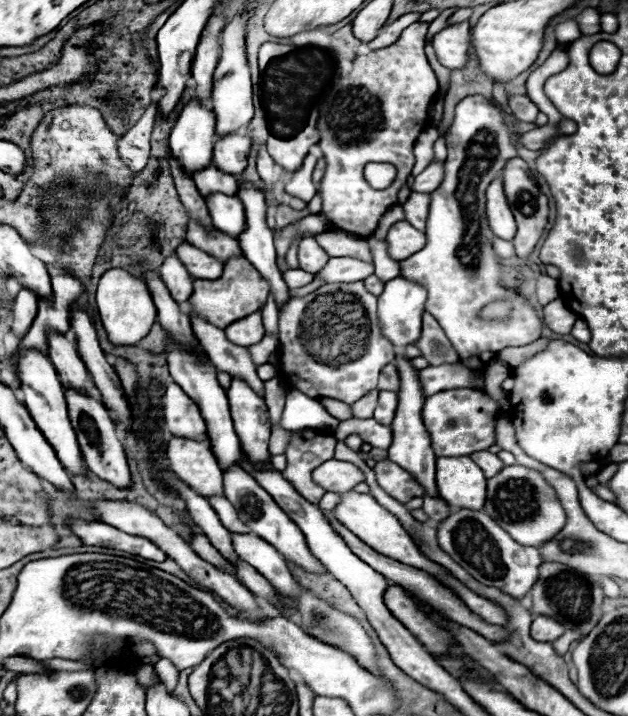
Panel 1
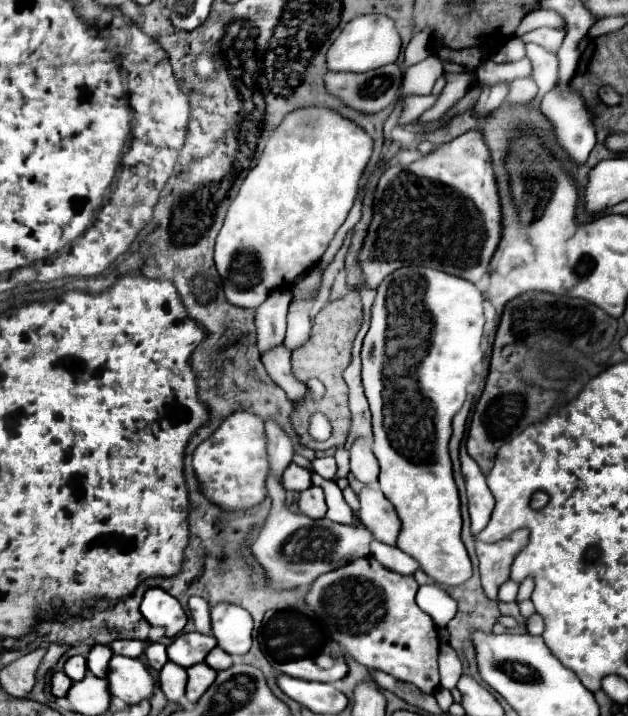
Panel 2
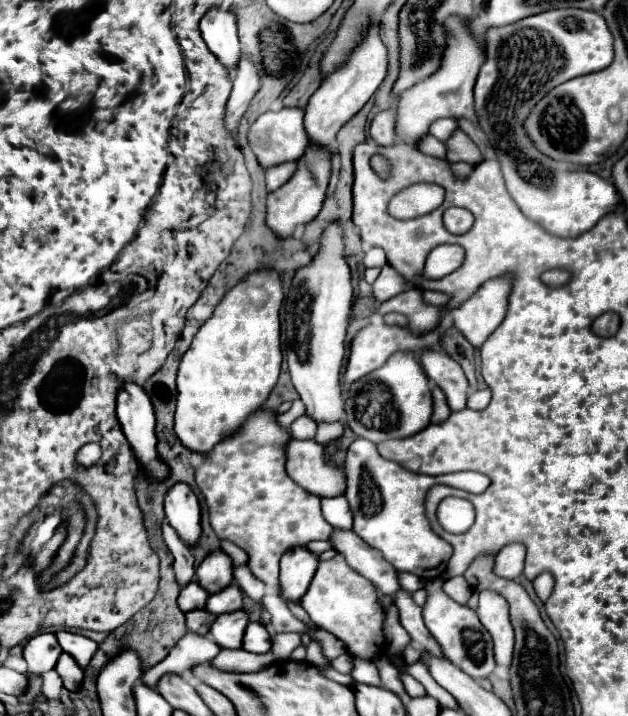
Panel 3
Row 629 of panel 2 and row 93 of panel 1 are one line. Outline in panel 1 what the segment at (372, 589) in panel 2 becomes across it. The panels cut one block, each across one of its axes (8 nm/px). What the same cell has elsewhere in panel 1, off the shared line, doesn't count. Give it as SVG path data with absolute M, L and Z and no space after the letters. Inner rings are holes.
M414 22L400 34L400 42L396 40L392 46L374 50L366 56L358 56L354 60L354 70L344 76L334 80L330 92L320 104L318 112L318 148L322 150L326 158L326 172L320 182L320 196L322 196L322 216L328 220L330 230L336 232L346 232L352 236L358 236L362 240L368 240L374 234L374 228L378 226L378 220L394 206L398 204L398 192L406 184L412 166L416 162L414 158L414 142L422 130L428 128L428 108L432 104L432 98L438 92L438 80L436 74L432 72L426 54L424 54L424 38L426 38L428 22ZM368 162L390 162L396 166L398 176L396 180L384 188L384 190L374 190L370 184L362 178L364 166Z

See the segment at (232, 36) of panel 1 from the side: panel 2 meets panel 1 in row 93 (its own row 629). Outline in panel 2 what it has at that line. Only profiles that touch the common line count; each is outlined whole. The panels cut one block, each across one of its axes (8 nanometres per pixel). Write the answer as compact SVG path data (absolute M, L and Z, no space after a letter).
M234 604L212 608L212 634L222 650L232 656L244 656L252 646L252 616Z

